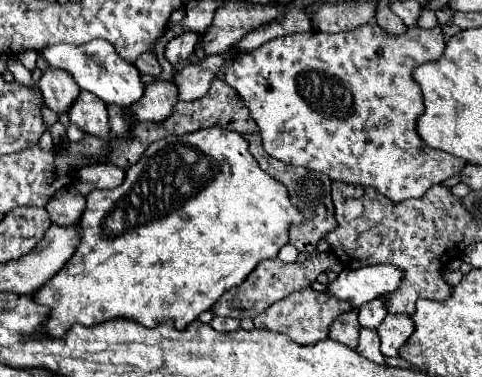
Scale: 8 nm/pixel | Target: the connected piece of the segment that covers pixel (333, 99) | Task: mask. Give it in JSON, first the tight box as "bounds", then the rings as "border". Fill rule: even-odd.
{"bounds":[224,23,466,203],"border":[[[366,23],[366,25],[360,25],[360,27],[352,29],[352,31],[342,31],[342,33],[322,33],[322,31],[314,29],[314,31],[292,33],[292,35],[272,39],[272,41],[260,45],[254,51],[240,51],[236,55],[234,63],[230,65],[230,69],[226,71],[224,81],[230,87],[234,87],[238,91],[238,95],[246,101],[246,107],[250,109],[256,125],[260,127],[260,135],[262,135],[264,149],[266,149],[268,155],[272,155],[278,161],[288,163],[288,165],[302,165],[302,167],[308,167],[308,169],[314,169],[314,171],[322,171],[332,181],[342,181],[346,185],[374,187],[380,195],[384,195],[390,201],[398,203],[398,201],[404,201],[404,199],[410,199],[410,197],[422,197],[432,185],[442,183],[444,179],[448,179],[452,175],[458,175],[466,165],[464,159],[458,159],[458,157],[454,157],[454,155],[450,155],[446,151],[440,151],[440,149],[426,147],[424,141],[416,133],[416,119],[424,111],[424,99],[422,99],[422,91],[418,89],[416,81],[412,79],[412,71],[414,71],[414,67],[418,67],[418,65],[422,65],[426,61],[440,59],[442,51],[444,51],[444,37],[442,37],[440,27],[434,27],[434,29],[410,27],[402,35],[390,35],[384,29],[380,29],[380,25],[376,25],[376,23],[372,23],[372,25]]]}

